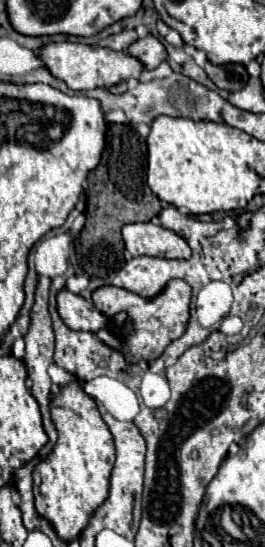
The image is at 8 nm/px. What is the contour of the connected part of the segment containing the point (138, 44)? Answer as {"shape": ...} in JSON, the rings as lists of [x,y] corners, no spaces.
{"shape":[[[147,35],[145,39],[131,43],[127,51],[129,51],[129,55],[137,57],[145,65],[145,69],[153,69],[161,61],[167,59],[167,51],[165,51],[163,43],[159,39],[155,39],[153,35]]]}

